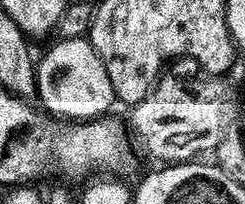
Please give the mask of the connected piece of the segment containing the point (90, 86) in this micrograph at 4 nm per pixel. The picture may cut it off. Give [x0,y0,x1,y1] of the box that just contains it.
[39,37,117,122]

